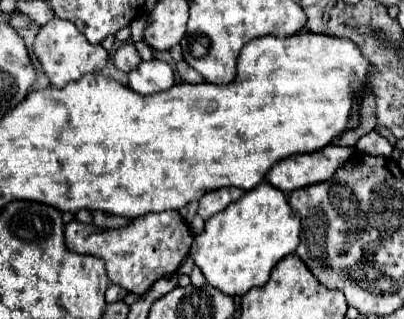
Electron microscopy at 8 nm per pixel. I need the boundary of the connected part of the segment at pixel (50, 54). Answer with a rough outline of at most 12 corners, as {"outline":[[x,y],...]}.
{"outline":[[54,17],[34,39],[50,85],[60,89],[108,63],[102,45]]}

